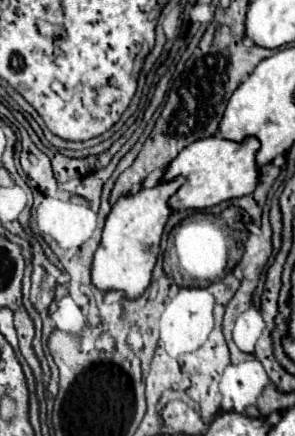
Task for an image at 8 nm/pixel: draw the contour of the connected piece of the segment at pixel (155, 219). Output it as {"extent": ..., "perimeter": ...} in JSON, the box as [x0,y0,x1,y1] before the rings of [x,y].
{"extent":[92,179,184,299],"perimeter":[[[174,179],[170,183],[160,183],[152,189],[140,189],[132,197],[122,197],[112,207],[102,241],[94,253],[92,261],[92,285],[100,291],[122,291],[126,299],[136,299],[150,285],[150,275],[156,265],[162,229],[170,217],[168,199],[182,185],[184,179]]]}

